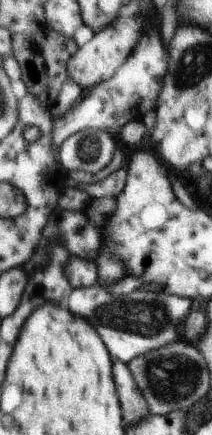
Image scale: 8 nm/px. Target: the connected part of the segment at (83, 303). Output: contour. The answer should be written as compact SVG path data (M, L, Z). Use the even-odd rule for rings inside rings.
M98 283L86 288L72 288L72 294L66 300L68 310L92 322L102 342L108 346L112 358L130 362L134 357L146 354L149 350L159 349L168 342L178 340L178 330L191 311L191 300L169 295L164 291L136 289L127 295L117 295L102 289Z

